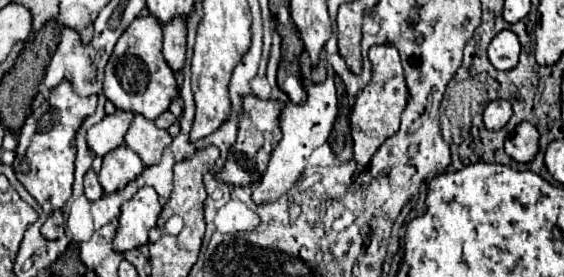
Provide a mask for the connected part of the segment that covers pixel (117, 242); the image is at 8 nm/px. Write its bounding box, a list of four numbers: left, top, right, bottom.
[112,186,162,252]

